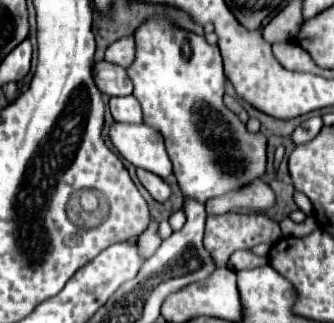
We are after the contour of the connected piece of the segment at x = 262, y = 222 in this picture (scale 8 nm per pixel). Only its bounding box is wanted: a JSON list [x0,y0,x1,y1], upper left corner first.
[204,211,282,267]

